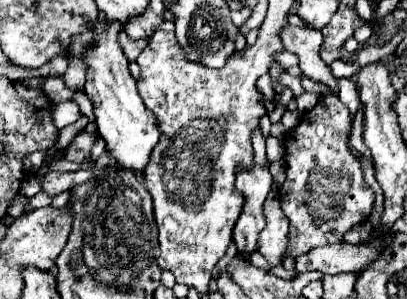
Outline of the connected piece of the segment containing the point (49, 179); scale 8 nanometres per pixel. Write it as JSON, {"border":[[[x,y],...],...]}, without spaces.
{"border":[[[78,169],[78,171],[70,171],[70,173],[50,171],[44,177],[42,191],[50,193],[50,195],[58,195],[58,193],[62,193],[66,189],[72,189],[76,185],[86,183],[88,179],[92,179],[92,169]]]}

